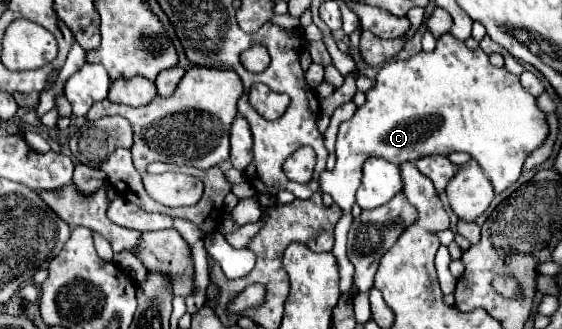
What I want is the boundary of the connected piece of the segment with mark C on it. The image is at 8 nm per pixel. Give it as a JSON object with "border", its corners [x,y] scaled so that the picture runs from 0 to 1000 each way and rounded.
{"border":[[[790,103],[769,158],[744,158],[722,188],[698,182],[683,195],[669,231],[669,261],[658,280],[651,280],[651,316],[637,328],[623,365],[605,377],[598,419],[598,505],[591,523],[580,517],[569,541],[569,578],[587,590],[610,641],[610,657],[596,687],[596,736],[591,757],[605,809],[605,894],[617,897],[623,884],[632,827],[628,802],[619,790],[617,714],[628,669],[625,638],[626,620],[633,614],[630,590],[644,559],[644,505],[651,480],[673,474],[712,505],[715,492],[737,492],[765,468],[797,474],[804,456],[829,462],[858,505],[861,529],[872,541],[879,565],[879,584],[890,590],[925,541],[936,474],[957,444],[964,444],[972,419],[972,347],[957,328],[954,292],[932,274],[925,237],[907,225],[897,201],[875,201],[865,158],[858,158],[854,146],[833,152],[826,128],[811,122],[801,103]]]}

